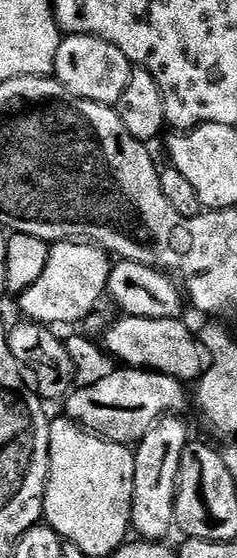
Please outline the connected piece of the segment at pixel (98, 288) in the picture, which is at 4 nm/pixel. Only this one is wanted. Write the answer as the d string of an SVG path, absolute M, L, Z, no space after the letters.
M60 241L49 246L47 265L40 275L17 298L27 322L43 327L74 325L83 320L84 314L95 312L98 300L110 283L111 258L105 249L81 241Z

